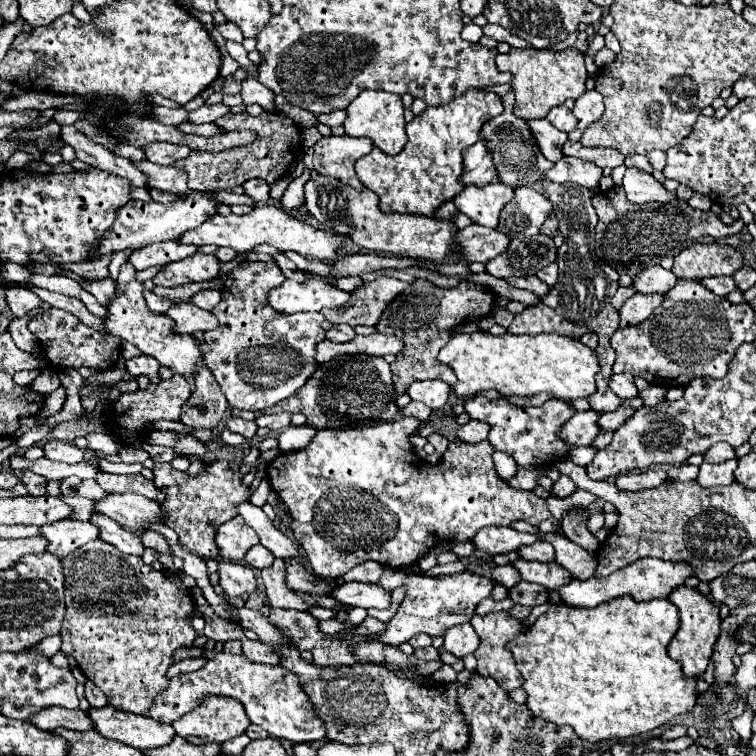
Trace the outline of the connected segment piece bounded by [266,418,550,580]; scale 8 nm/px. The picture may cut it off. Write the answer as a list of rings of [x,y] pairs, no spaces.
[[[400,418],[364,428],[324,428],[318,430],[308,448],[280,454],[268,464],[270,486],[294,516],[292,532],[316,578],[336,580],[366,560],[388,568],[408,568],[436,546],[472,540],[484,526],[510,526],[514,520],[540,524],[550,518],[546,500],[534,496],[534,492],[516,490],[494,474],[494,446],[488,440],[478,444],[450,442],[440,464],[430,466],[408,444],[408,434],[416,430],[416,424],[420,422],[414,418]]]

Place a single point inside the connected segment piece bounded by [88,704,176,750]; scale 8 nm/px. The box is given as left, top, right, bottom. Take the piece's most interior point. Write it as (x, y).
(141, 732)

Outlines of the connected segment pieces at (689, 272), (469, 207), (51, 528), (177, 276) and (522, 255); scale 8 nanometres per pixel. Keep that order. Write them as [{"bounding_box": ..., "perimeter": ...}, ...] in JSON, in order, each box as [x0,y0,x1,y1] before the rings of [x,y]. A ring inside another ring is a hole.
[{"bounding_box":[672,242,744,280],"perimeter":[[[698,242],[674,256],[672,272],[680,280],[702,280],[724,274],[732,276],[738,268],[742,268],[742,264],[744,258],[736,248],[718,242]],[[726,256],[730,258],[726,260]]]},{"bounding_box":[454,182,514,228],"perimeter":[[[492,182],[486,184],[486,188],[464,188],[454,198],[454,204],[474,224],[496,228],[500,210],[512,200],[512,196],[514,190],[510,190],[502,182]]]},{"bounding_box":[40,518,100,558],"perimeter":[[[72,518],[58,520],[54,524],[44,524],[40,532],[42,536],[50,540],[48,550],[60,558],[68,556],[82,544],[96,540],[100,536],[100,530],[90,520],[82,522],[82,520],[72,520]]]},{"bounding_box":[154,252,222,288],"perimeter":[[[196,252],[194,256],[168,264],[164,270],[160,270],[154,276],[154,284],[164,288],[174,288],[190,282],[208,282],[220,276],[220,268],[222,268],[222,262],[214,254]]]},{"bounding_box":[486,234,558,278],"perimeter":[[[546,234],[528,236],[526,240],[512,240],[506,256],[486,262],[486,272],[496,278],[532,276],[556,260],[558,248]]]}]

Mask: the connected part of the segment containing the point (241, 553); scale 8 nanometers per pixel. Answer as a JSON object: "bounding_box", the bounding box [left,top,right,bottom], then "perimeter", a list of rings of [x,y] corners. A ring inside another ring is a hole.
{"bounding_box":[216,516,260,562],"perimeter":[[[234,516],[230,522],[224,522],[216,532],[216,542],[220,548],[220,556],[232,562],[242,562],[246,552],[252,546],[260,544],[258,534],[250,528],[240,516]]]}

